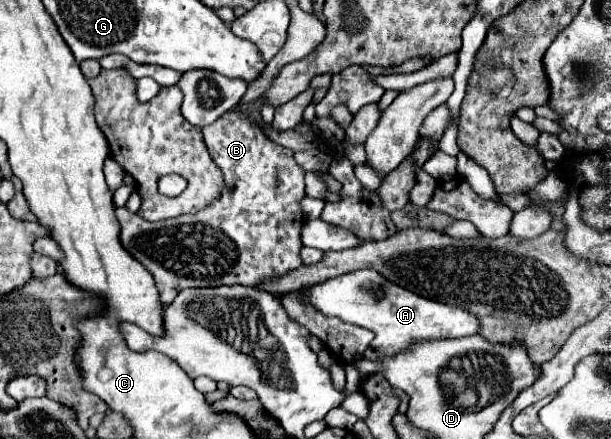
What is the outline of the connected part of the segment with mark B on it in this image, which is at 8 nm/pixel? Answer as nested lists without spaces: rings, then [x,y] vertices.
[[[228,111],[212,125],[203,127],[202,133],[208,153],[222,169],[225,182],[224,193],[208,205],[208,209],[198,215],[184,215],[160,223],[148,223],[126,207],[116,209],[122,247],[152,273],[162,305],[168,305],[184,287],[220,287],[236,283],[256,287],[266,279],[284,277],[302,265],[300,229],[304,217],[300,201],[304,199],[304,169],[296,163],[294,152],[262,135],[262,129],[240,111]]]

